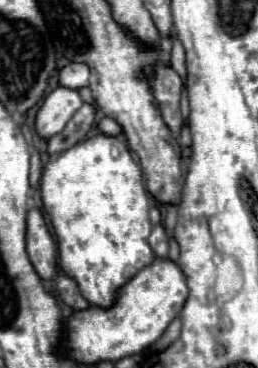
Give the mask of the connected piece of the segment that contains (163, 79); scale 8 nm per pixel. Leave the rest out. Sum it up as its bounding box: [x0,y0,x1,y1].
[153,65,181,137]

